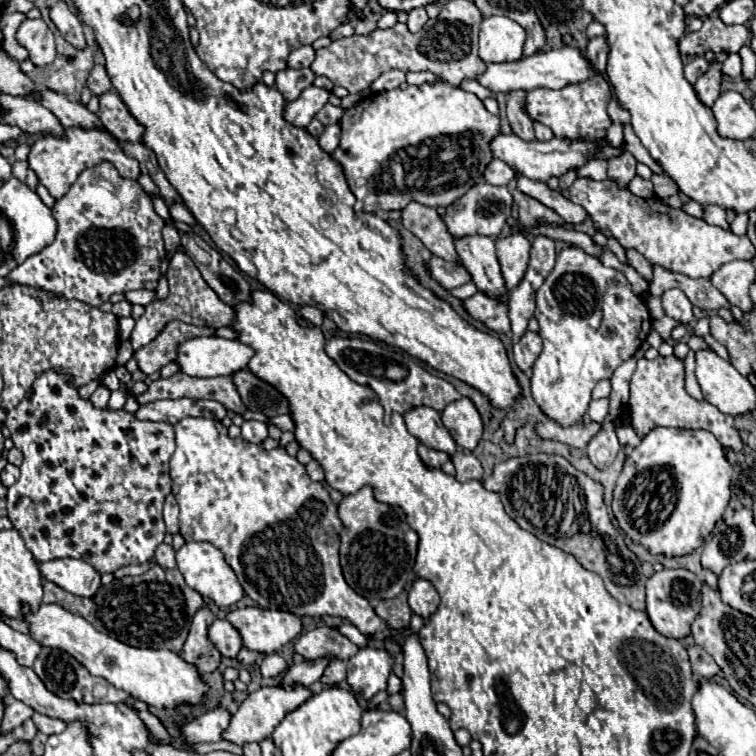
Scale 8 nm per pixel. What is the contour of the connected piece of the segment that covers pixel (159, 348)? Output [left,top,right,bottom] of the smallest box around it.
[133,322,215,376]

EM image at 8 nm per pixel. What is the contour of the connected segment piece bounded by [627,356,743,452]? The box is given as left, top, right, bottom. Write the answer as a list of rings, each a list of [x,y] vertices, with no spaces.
[[[657,356],[655,360],[639,358],[637,368],[631,378],[631,398],[627,402],[629,408],[629,424],[635,434],[643,438],[651,428],[657,426],[675,426],[675,428],[703,428],[717,436],[719,444],[727,450],[739,452],[743,448],[743,440],[739,430],[733,424],[733,416],[719,412],[715,406],[707,402],[699,402],[685,392],[685,364],[677,356]]]

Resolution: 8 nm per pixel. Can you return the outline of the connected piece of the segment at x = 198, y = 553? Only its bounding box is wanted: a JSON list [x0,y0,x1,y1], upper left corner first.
[177,542,245,606]

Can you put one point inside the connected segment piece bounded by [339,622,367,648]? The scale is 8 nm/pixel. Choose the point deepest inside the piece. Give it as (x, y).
(349, 630)

